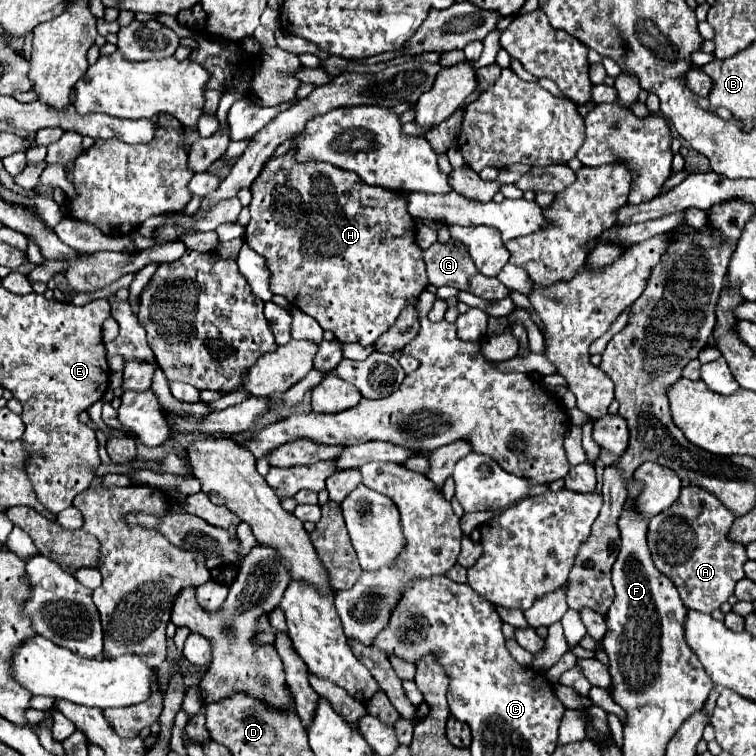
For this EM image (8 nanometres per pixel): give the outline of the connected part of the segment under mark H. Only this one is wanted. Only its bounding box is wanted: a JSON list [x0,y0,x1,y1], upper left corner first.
[245,150,429,346]

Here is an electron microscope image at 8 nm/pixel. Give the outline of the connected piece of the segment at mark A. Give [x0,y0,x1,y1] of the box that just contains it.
[649,484,747,614]

